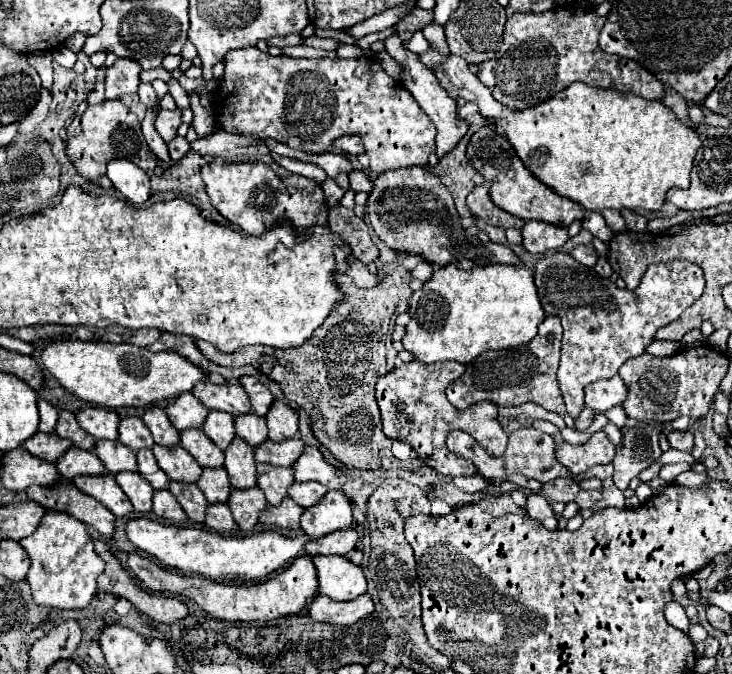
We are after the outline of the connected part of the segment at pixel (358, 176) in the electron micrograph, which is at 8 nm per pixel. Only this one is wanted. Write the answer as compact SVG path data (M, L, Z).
M353 170L348 176L350 187L351 189L355 190L355 192L364 191L369 193L372 190L373 183L362 171Z

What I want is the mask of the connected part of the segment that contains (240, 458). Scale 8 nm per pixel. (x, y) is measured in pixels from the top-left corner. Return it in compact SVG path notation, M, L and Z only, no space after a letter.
M235 436L235 440L231 440L231 444L225 450L225 470L233 488L243 490L255 486L257 482L253 448L239 436Z

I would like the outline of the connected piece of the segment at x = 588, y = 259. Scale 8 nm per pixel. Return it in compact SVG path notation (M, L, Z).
M591 244L575 246L573 252L571 252L571 256L575 260L579 260L583 266L595 266L595 262L597 262L597 252L595 252L595 248Z

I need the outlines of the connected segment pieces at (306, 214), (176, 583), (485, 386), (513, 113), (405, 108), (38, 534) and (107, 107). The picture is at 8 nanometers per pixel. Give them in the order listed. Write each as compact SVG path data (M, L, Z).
M215 160L201 168L201 176L211 198L211 204L219 210L219 214L251 236L263 234L283 218L289 218L297 230L305 230L307 226L315 224L327 224L329 206L325 204L321 186L311 178L291 174L279 168L273 170L273 166L261 160L257 162Z
M129 554L127 566L133 570L133 574L153 592L167 592L177 598L191 598L195 600L209 616L219 618L219 620L243 620L243 622L269 622L287 614L299 612L307 600L311 600L317 592L317 576L315 576L315 566L311 562L311 556L299 556L293 560L291 566L287 566L283 572L275 574L273 578L251 584L251 586L235 586L235 584L221 584L213 582L201 576L181 576L177 572L165 570L157 566L153 560L139 556L139 554Z
M547 316L539 324L539 334L529 344L509 350L491 350L467 364L467 372L447 388L447 398L459 410L465 410L475 402L489 400L497 406L521 406L525 402L535 402L545 410L565 414L565 404L555 380L555 372L559 368L559 352L561 322L557 316Z
M447 54L443 64L439 64L439 68L435 68L433 72L451 98L457 100L459 96L477 102L481 114L489 120L507 120L507 138L523 164L541 182L551 186L561 196L581 204L585 210L621 210L621 206L629 210L659 210L669 188L689 186L693 158L701 146L699 134L693 128L685 126L659 100L645 100L633 94L619 94L615 90L601 90L575 82L535 108L509 110L493 98L491 90L483 86L475 74L469 72L469 64L463 58Z
M253 46L237 48L225 56L221 92L215 96L213 104L223 130L241 132L245 136L257 134L259 138L275 138L303 152L329 152L335 138L343 134L357 134L365 144L365 154L369 156L369 168L373 174L427 164L429 154L435 152L435 126L429 116L425 116L411 92L397 84L375 58L289 58L271 56Z
M49 510L37 530L19 542L29 558L31 568L27 572L27 582L31 586L33 598L39 606L53 606L61 610L81 610L87 608L97 594L97 576L103 572L105 562L95 554L91 536L81 520L71 518L65 512Z
M105 100L101 104L89 106L81 116L75 116L67 128L65 142L65 152L83 180L99 180L101 176L105 176L105 166L113 158L131 160L141 170L153 170L157 166L157 158L149 150L141 134L141 124L137 116L119 100Z

